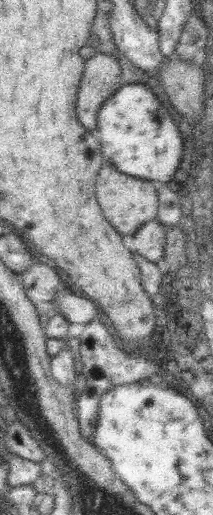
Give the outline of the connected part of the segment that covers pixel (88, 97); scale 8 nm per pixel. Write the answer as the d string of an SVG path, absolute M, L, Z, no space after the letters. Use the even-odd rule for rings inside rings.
M102 52L87 60L87 70L80 91L80 117L88 129L98 129L98 115L108 101L108 97L116 95L122 87L122 65L117 54Z

